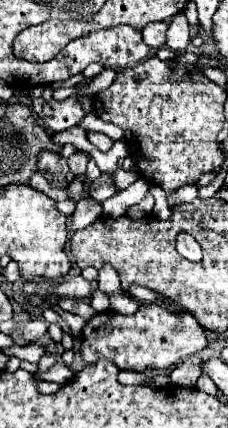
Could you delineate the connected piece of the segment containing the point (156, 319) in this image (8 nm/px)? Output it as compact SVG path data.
M141 304L131 316L107 310L87 322L87 334L83 330L81 356L87 364L101 358L111 358L121 370L167 370L177 366L183 358L201 352L207 346L207 332L187 312L171 312L161 304Z

